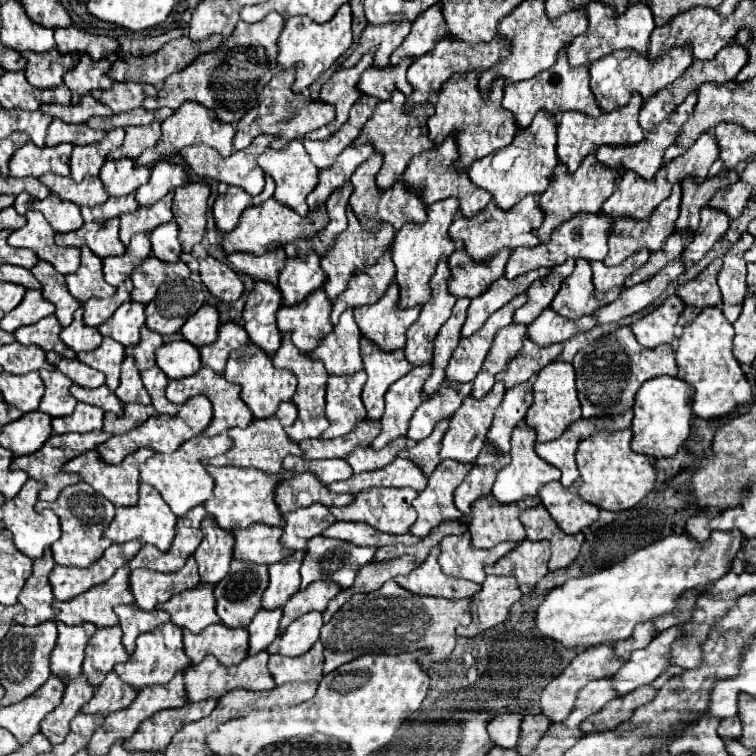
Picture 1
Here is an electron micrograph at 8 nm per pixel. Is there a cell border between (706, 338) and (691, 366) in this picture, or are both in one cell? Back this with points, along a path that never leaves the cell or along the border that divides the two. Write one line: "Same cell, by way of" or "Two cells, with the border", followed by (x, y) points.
Same cell, by way of (698, 358)

